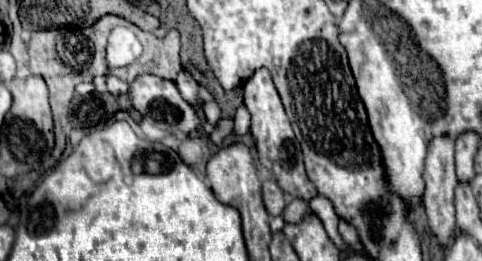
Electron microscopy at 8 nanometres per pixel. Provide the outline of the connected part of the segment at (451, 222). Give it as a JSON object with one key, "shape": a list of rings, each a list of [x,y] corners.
{"shape":[[[443,134],[443,136],[435,136],[429,142],[429,150],[427,150],[427,160],[425,160],[425,172],[423,172],[423,180],[425,180],[425,194],[423,194],[423,204],[427,210],[427,218],[429,218],[429,226],[433,230],[433,234],[437,236],[439,244],[449,244],[455,232],[455,208],[453,208],[453,186],[457,186],[457,176],[455,176],[455,160],[453,160],[453,138]]]}

